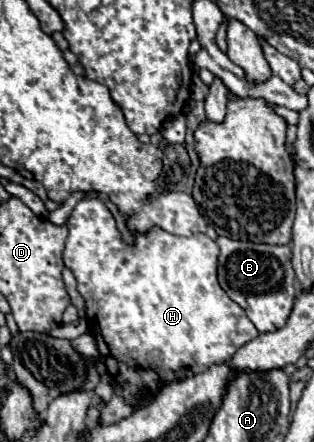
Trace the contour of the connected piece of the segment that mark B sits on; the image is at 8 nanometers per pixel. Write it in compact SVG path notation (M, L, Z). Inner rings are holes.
M218 237L220 257L218 257L218 281L220 287L236 301L256 325L258 331L276 331L284 327L292 303L294 303L294 269L292 269L292 249L288 245L266 245L266 243L244 243L228 237Z

